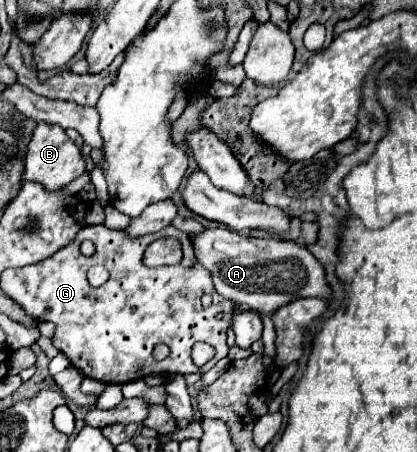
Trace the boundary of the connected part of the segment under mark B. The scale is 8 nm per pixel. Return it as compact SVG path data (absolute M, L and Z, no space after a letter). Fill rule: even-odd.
M38 124L32 132L32 140L28 144L26 152L26 168L24 168L24 180L34 180L44 186L44 190L60 190L78 176L84 174L84 158L76 144L66 136L60 126L50 124Z

